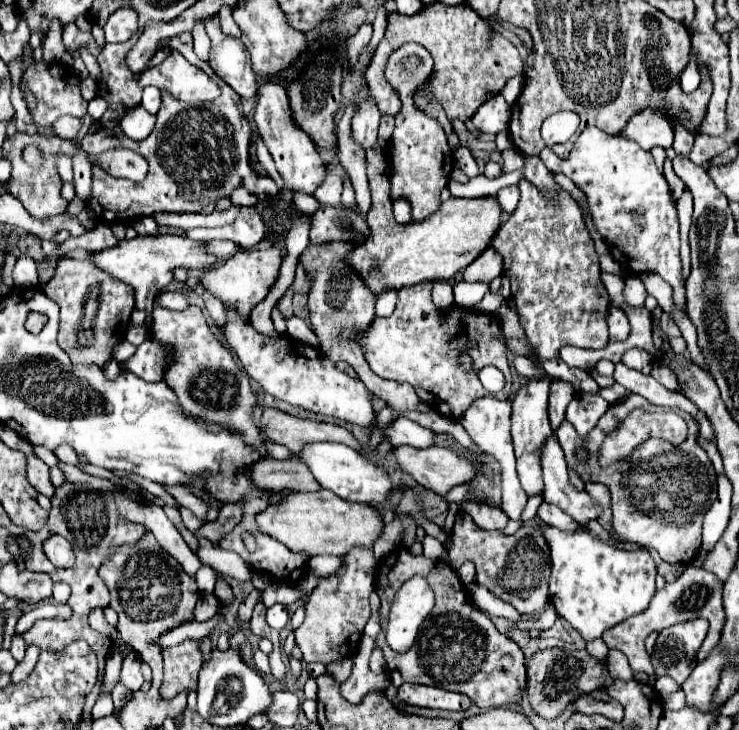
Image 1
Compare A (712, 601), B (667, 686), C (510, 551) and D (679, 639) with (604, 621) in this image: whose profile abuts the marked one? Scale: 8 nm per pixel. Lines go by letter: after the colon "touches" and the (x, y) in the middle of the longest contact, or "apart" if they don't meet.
A: touches (630, 616)
B: apart
C: touches (548, 556)
D: apart

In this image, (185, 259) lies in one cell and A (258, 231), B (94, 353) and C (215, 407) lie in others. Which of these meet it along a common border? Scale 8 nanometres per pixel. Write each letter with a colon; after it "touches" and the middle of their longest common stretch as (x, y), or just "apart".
A: touches (195, 239)
B: touches (116, 279)
C: touches (151, 315)

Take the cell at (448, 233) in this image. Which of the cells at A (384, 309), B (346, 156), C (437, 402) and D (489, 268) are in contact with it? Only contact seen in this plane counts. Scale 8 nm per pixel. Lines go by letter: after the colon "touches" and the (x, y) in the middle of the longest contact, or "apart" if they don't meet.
A: touches (387, 290)
B: touches (368, 184)
C: touches (417, 282)
D: touches (477, 256)

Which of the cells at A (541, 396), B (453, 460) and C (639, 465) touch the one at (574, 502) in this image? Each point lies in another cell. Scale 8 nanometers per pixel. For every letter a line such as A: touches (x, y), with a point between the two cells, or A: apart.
A: touches (541, 464)
B: apart
C: touches (562, 450)

